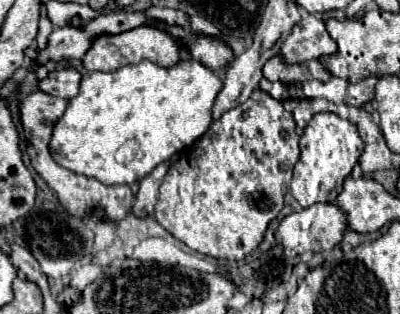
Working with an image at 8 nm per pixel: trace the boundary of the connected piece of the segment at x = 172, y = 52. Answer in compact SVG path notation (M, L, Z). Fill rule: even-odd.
M138 26L120 34L100 34L94 38L90 50L86 52L82 64L86 70L100 70L100 72L114 72L116 68L122 68L126 64L136 64L140 60L150 60L162 68L174 66L182 58L182 48L184 44L172 38L166 30L158 26Z

